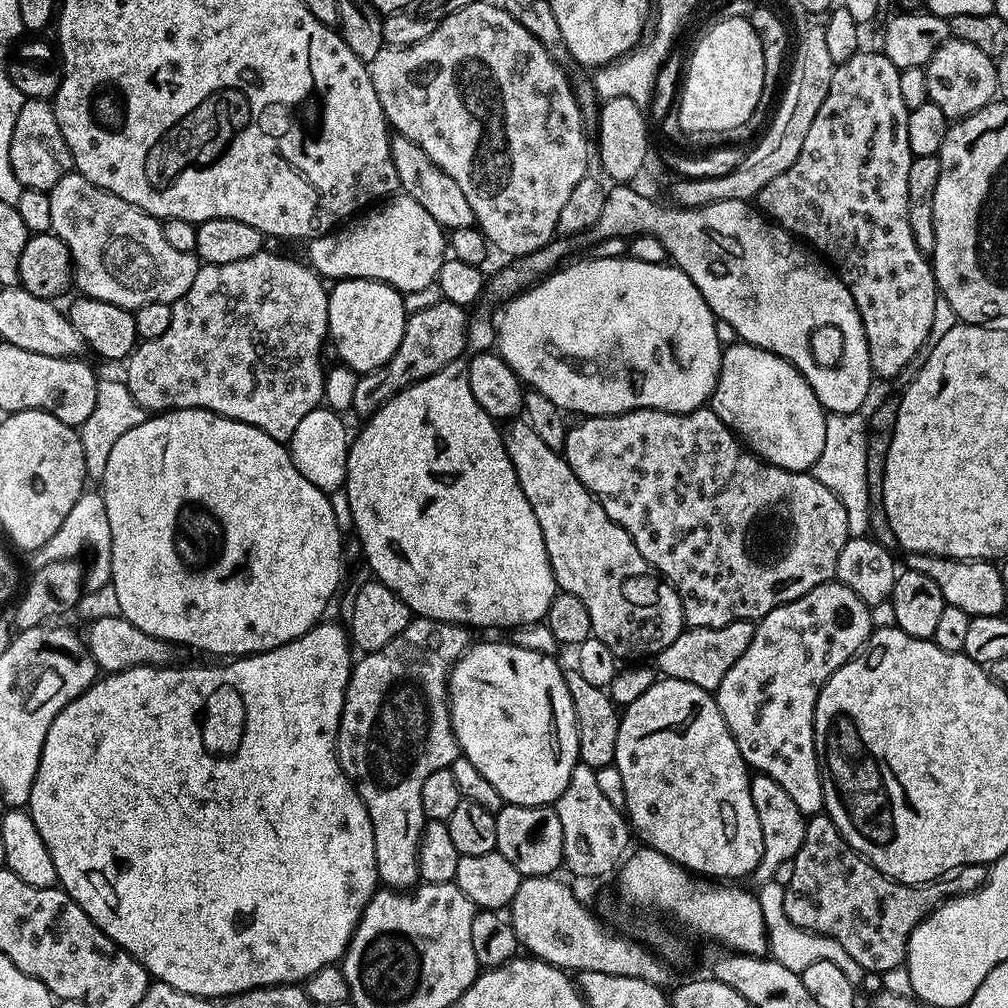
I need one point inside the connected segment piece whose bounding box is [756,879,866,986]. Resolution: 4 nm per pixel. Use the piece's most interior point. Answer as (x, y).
(796, 948)

